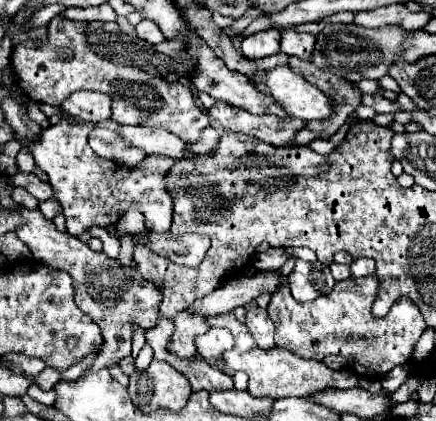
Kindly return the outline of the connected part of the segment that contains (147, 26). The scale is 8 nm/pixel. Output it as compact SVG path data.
M141 20L141 22L139 22L139 26L137 26L135 30L137 30L137 36L139 36L141 40L145 40L145 42L161 44L161 42L165 40L165 36L163 36L163 34L161 34L161 30L157 28L157 24L155 24L155 22L151 22L151 20Z

